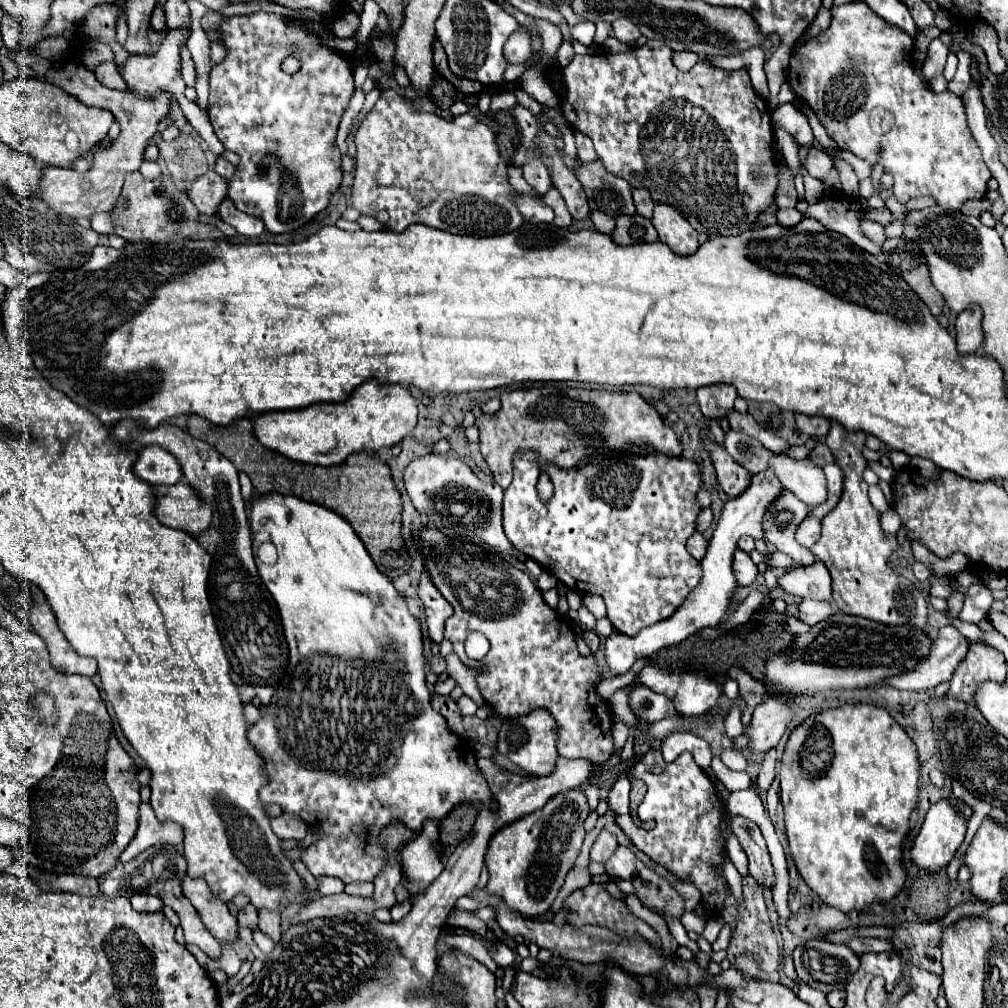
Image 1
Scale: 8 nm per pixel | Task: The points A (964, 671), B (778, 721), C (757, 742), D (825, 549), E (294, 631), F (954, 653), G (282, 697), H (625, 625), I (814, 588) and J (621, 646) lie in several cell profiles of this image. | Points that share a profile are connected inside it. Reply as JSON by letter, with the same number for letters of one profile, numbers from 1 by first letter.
{"A":1,"B":2,"C":2,"D":3,"E":4,"F":5,"G":4,"H":6,"I":7,"J":8}

